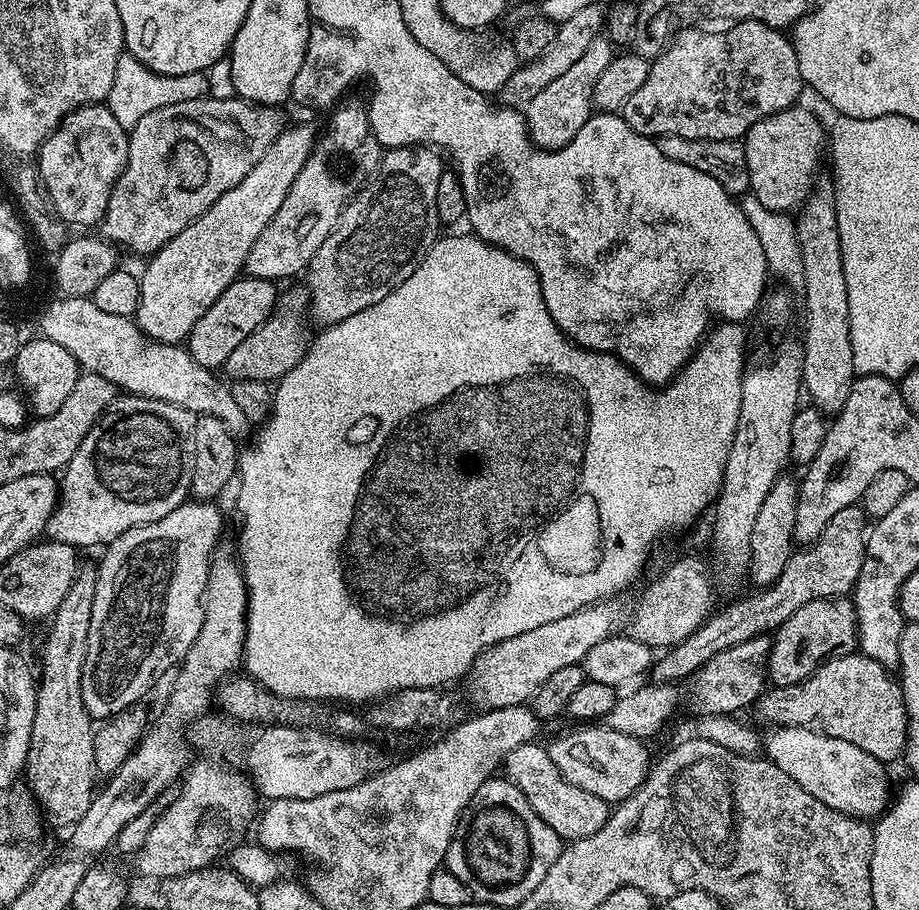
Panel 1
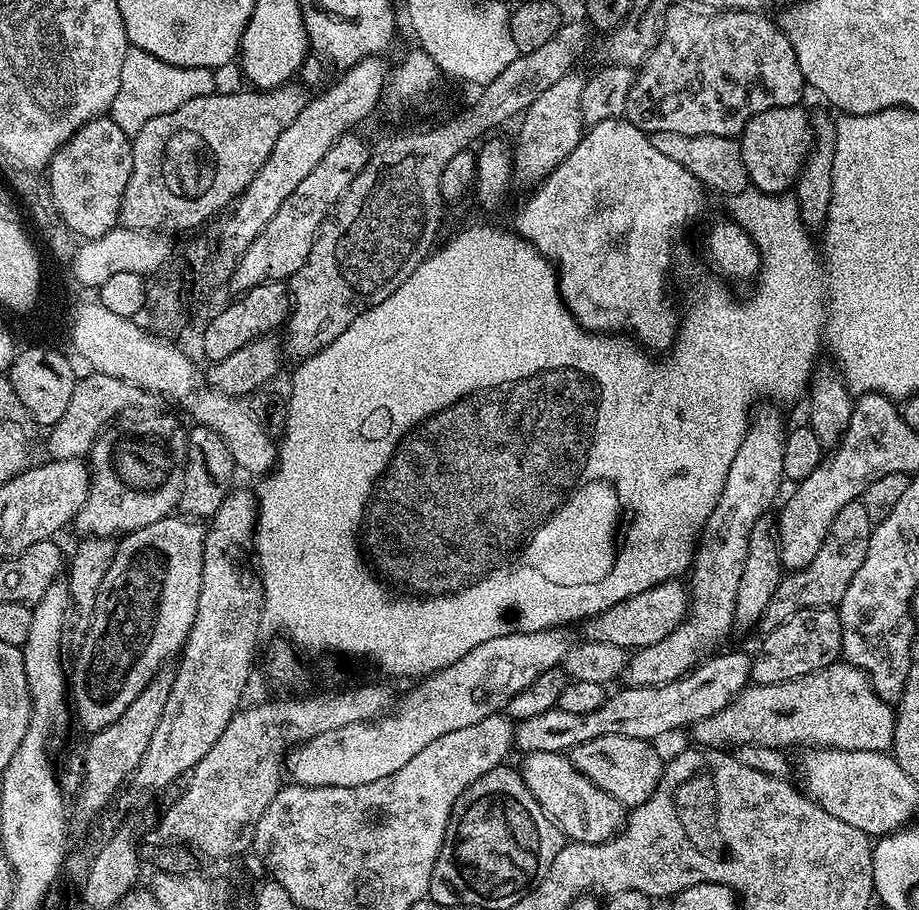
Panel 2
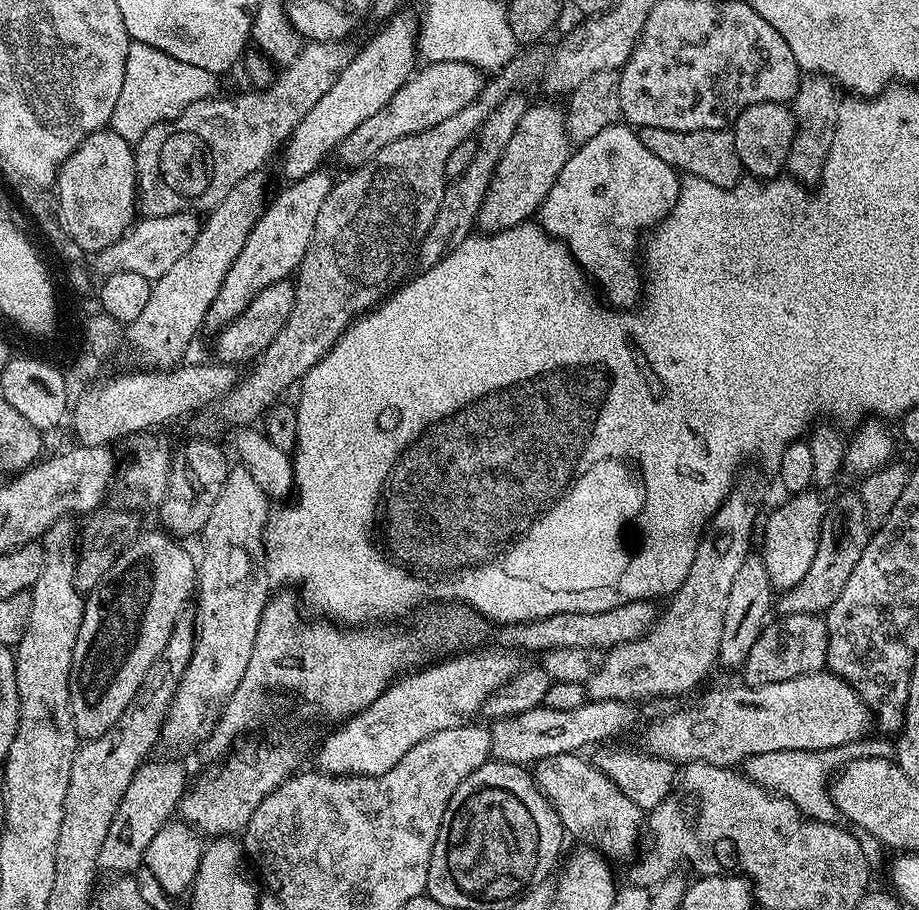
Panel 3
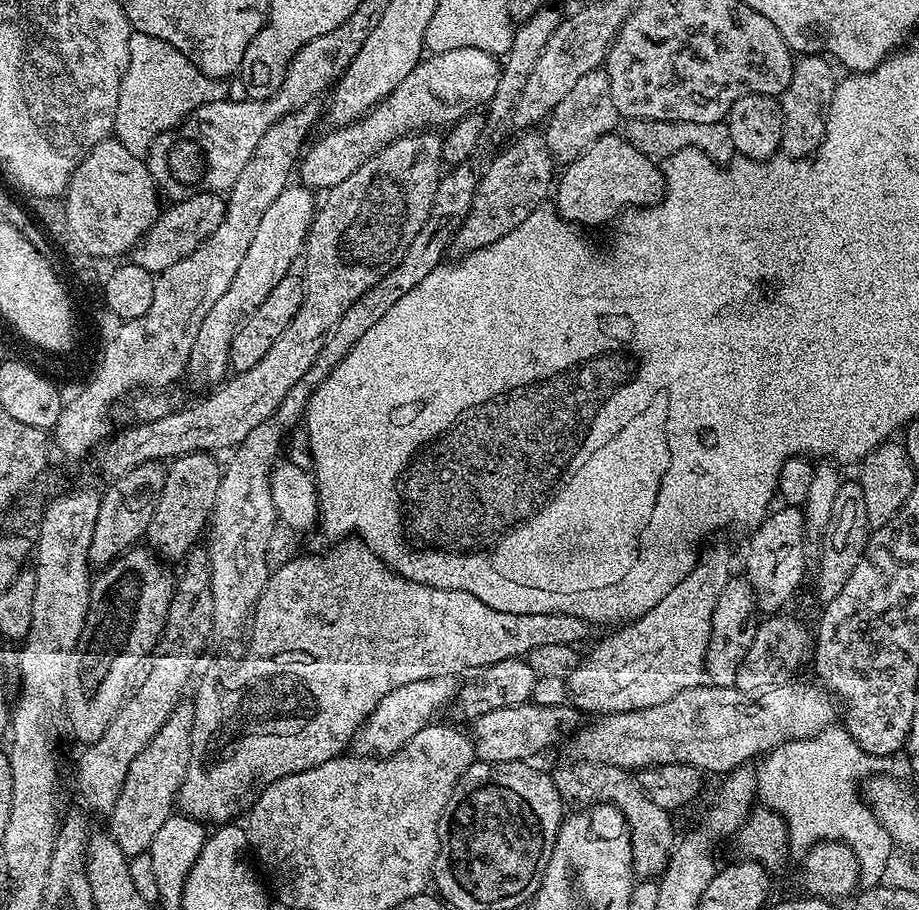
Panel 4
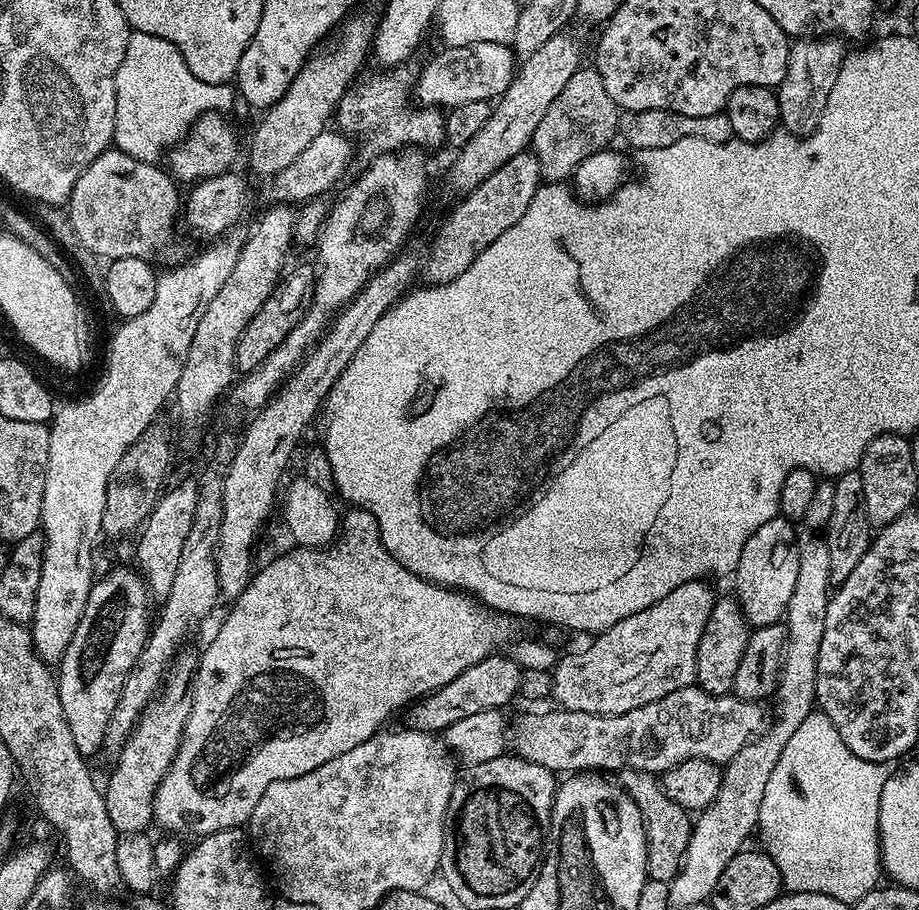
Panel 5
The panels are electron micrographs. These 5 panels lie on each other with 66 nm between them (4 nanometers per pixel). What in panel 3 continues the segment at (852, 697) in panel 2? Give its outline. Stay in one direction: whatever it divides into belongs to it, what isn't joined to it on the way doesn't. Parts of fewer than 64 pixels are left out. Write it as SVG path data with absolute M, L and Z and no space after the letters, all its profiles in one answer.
M827 670L757 688L739 687L708 692L697 704L680 708L677 712L654 721L644 732L643 751L660 756L664 760L679 762L681 765L701 760L714 766L730 768L743 765L751 756L770 754L774 750L840 750L843 749L843 744L852 744L855 740L862 739L868 732L868 724L870 728L870 713L864 705L864 699L843 678Z

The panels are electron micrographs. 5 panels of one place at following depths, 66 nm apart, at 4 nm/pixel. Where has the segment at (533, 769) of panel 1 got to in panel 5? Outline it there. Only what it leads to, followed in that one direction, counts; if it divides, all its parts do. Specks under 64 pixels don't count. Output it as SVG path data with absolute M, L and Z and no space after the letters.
M622 768L618 773L618 783L636 803L644 819L644 833L648 839L648 878L671 882L680 871L680 863L684 861L692 837L693 817L688 809L678 806L664 793L663 783L653 773Z

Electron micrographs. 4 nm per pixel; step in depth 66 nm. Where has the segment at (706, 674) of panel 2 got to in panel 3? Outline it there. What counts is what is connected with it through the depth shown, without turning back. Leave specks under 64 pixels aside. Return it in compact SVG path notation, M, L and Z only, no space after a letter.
M592 700L578 710L550 710L543 706L526 710L526 714L506 716L491 725L491 755L506 764L535 765L542 758L554 758L563 752L579 753L587 744L600 746L623 728L632 728L640 712L631 700Z

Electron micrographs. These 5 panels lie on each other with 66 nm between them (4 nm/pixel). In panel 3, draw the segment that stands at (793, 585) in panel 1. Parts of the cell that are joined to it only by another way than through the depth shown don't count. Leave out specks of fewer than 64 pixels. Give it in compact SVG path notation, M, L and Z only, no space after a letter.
M859 491L844 492L833 504L831 501L824 517L824 524L820 527L818 550L814 554L814 562L810 562L810 570L806 570L806 575L802 577L802 582L798 582L798 586L785 588L779 593L774 604L775 611L780 616L827 613L828 608L834 606L834 602L838 602L838 594L846 590L846 582L850 579L854 566L858 566L858 558L862 558L862 550L866 550L869 535L870 525L866 518L866 506L862 506Z

